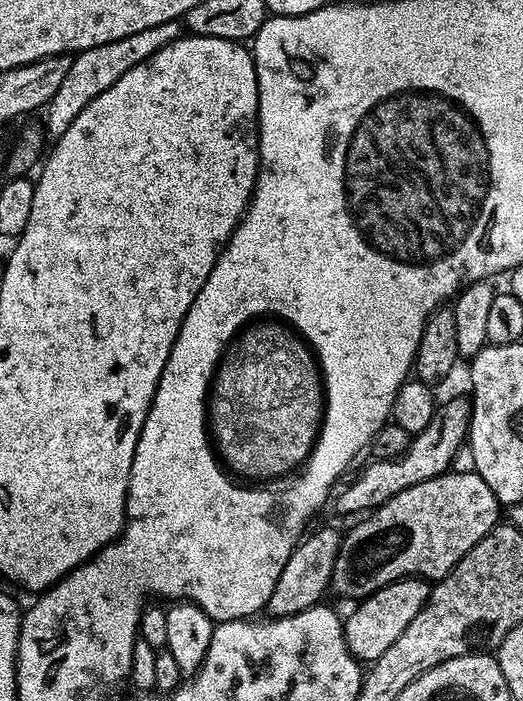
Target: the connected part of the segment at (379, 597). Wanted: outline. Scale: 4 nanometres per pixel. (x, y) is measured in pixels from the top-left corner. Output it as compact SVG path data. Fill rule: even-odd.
M409 578L388 584L382 590L364 597L344 620L344 637L350 654L361 662L371 662L382 658L390 645L410 626L410 621L428 600L429 581L423 578Z

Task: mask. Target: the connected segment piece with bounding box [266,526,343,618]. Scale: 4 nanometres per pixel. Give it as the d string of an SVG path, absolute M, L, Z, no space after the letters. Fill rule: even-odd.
M324 526L316 532L311 532L297 544L266 605L267 613L271 617L288 617L290 614L301 613L319 603L324 592L327 593L333 576L334 562L337 560L338 550L343 540L341 529Z

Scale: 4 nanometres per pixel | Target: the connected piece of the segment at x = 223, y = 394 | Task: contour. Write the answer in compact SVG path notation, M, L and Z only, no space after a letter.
M264 318L241 328L225 348L216 366L206 419L225 467L237 477L266 482L307 461L316 447L325 407L324 381L311 347L287 323Z

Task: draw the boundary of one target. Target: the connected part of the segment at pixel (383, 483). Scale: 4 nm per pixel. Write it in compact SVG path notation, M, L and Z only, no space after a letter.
M464 397L454 398L439 409L438 415L432 419L426 430L415 433L408 441L408 449L398 460L373 459L360 472L360 477L349 488L341 487L335 493L334 504L342 515L351 512L364 514L379 504L386 503L394 494L406 490L410 486L418 486L418 482L426 482L430 478L440 476L453 467L453 460L460 448L467 441L468 421L471 419L471 403Z

